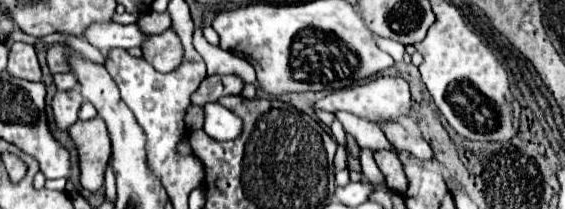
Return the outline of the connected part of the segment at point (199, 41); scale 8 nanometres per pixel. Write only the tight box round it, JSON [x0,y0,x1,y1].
[194,28,256,84]

